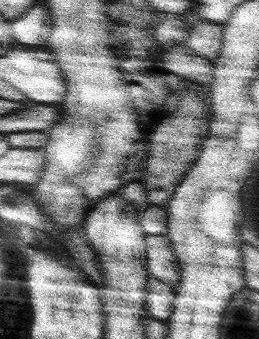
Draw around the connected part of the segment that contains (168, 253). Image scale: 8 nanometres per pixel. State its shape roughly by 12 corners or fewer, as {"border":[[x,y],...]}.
{"border":[[166,234],[148,235],[148,271],[178,291],[180,263]]}

